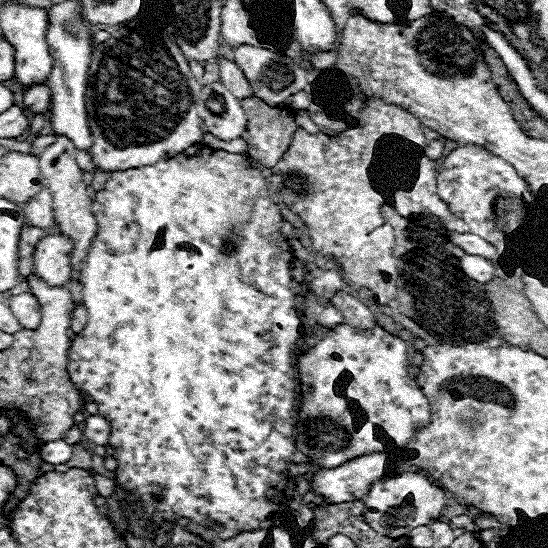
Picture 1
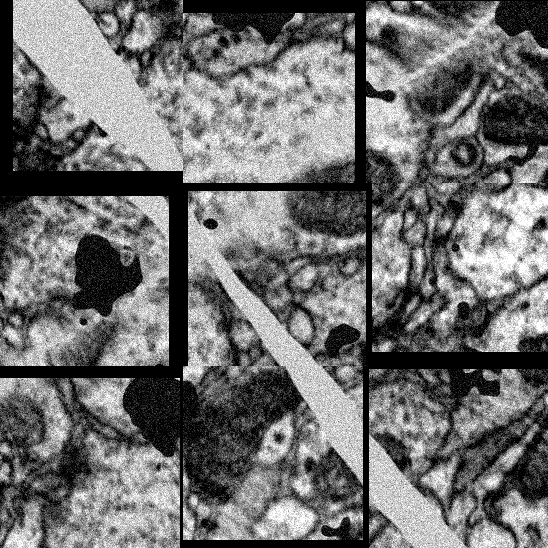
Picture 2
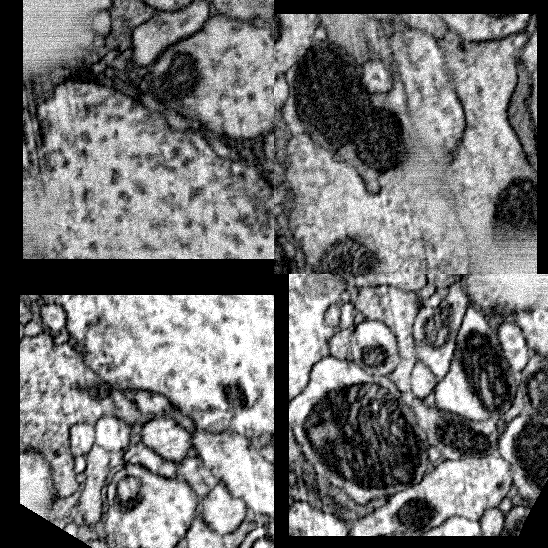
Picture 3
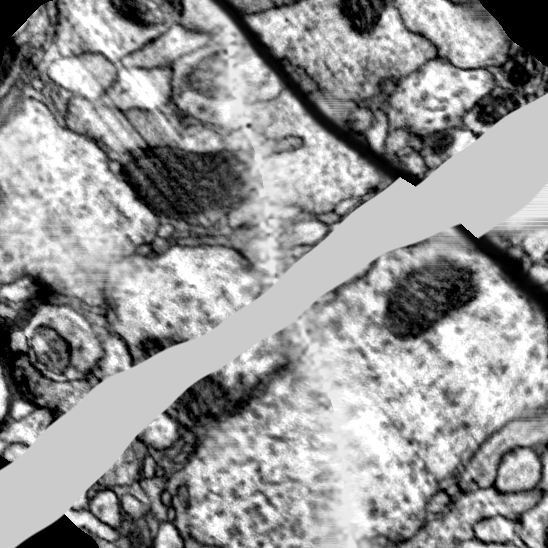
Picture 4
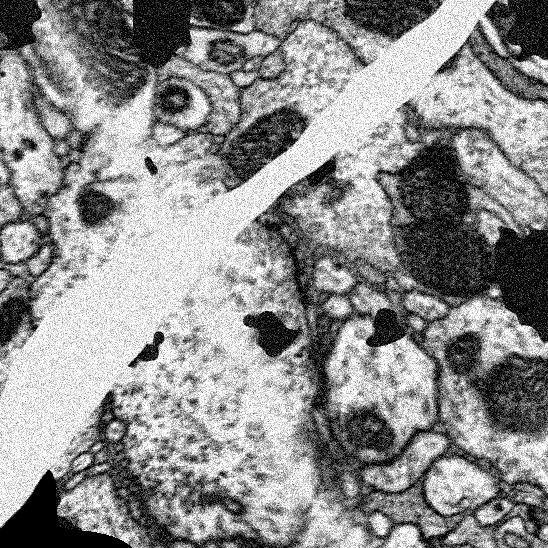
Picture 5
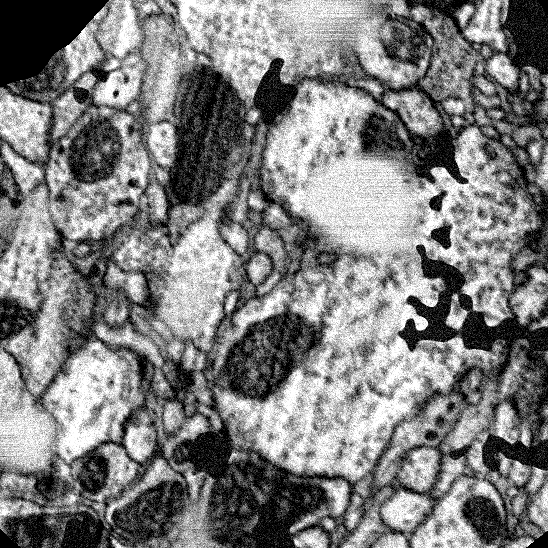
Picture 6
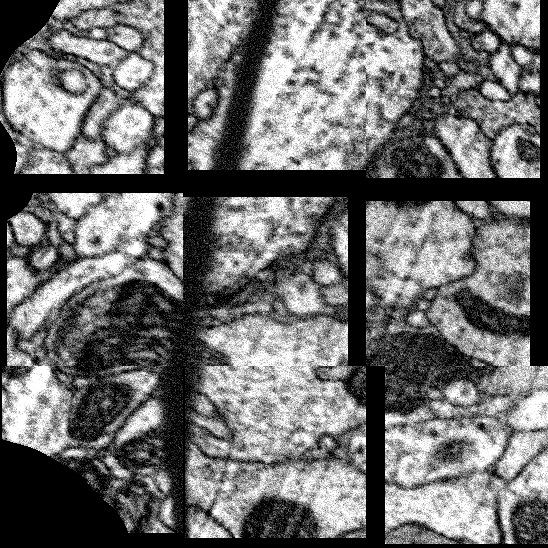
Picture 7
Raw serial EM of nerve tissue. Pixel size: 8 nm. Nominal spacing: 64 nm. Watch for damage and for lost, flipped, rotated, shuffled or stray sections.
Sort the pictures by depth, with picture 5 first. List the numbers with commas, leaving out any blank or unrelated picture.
5, 3, 7, 1, 4, 6, 2

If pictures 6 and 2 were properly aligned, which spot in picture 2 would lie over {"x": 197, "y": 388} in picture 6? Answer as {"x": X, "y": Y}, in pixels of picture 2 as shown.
{"x": 424, "y": 186}

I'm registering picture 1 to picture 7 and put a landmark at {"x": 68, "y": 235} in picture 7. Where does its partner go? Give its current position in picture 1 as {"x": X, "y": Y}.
{"x": 43, "y": 142}

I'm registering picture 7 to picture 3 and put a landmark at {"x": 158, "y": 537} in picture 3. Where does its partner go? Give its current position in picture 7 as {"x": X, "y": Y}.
{"x": 21, "y": 106}

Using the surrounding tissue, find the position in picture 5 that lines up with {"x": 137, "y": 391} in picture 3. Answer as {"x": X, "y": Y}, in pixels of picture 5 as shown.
{"x": 38, "y": 276}

